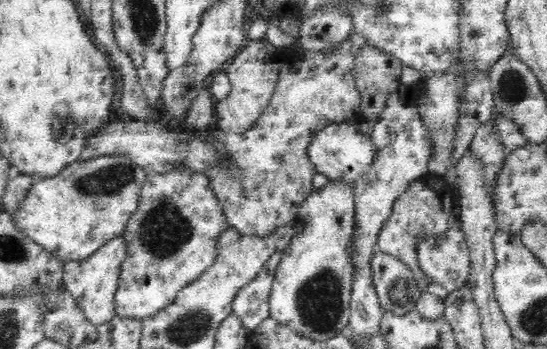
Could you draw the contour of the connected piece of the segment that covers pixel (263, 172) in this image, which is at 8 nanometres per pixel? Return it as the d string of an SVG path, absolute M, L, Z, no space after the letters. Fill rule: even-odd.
M351 32L351 38L331 56L308 51L305 60L289 56L285 61L285 68L281 70L279 87L275 91L270 106L255 122L255 125L245 132L226 132L215 130L206 132L206 147L213 151L213 160L204 170L204 176L216 198L227 225L233 226L238 232L246 236L259 238L271 237L285 224L292 223L298 216L299 208L306 198L315 190L312 180L316 170L307 157L308 142L317 130L331 123L343 123L352 115L360 113L360 92L352 74L353 59L359 47L365 45L366 40Z

